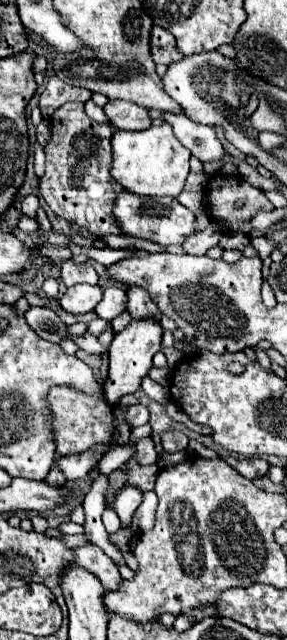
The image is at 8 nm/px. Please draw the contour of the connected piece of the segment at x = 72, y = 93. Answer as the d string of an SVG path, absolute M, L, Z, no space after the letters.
M50 76L46 88L44 88L42 96L40 96L38 108L40 108L40 112L42 112L44 118L50 118L52 112L56 108L60 108L62 104L66 104L66 102L74 102L74 100L76 102L86 102L90 98L92 98L90 90L78 88L78 86L70 86L66 82L58 80L58 76Z

